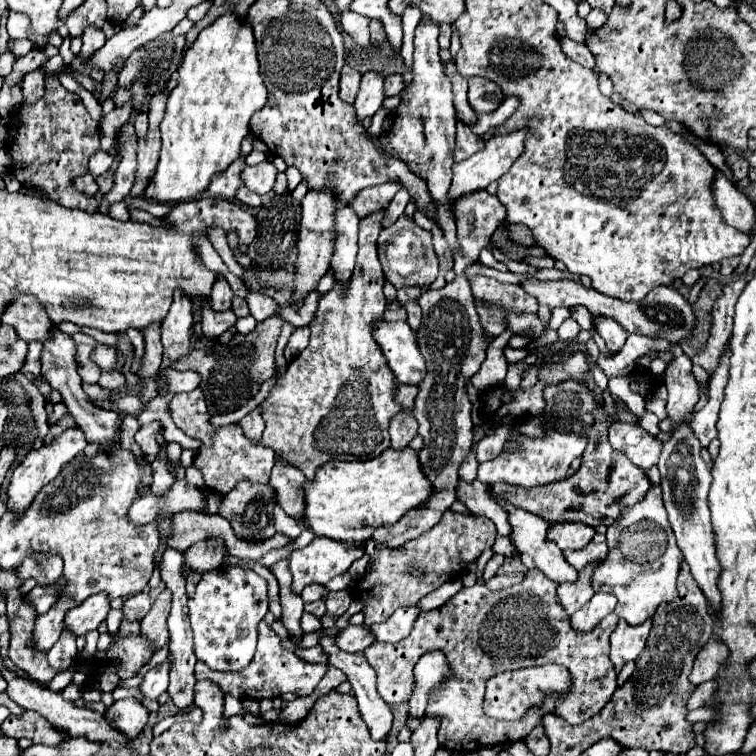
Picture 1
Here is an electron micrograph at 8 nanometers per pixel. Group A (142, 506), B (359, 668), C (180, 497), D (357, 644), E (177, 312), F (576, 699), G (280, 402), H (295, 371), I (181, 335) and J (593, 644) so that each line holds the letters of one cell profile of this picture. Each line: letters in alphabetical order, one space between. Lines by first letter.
A C
B
D
E I
F J
G H

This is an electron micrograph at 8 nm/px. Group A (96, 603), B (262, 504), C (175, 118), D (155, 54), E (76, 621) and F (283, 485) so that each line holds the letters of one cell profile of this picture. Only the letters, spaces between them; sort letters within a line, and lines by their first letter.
A E
B
C
D
F

